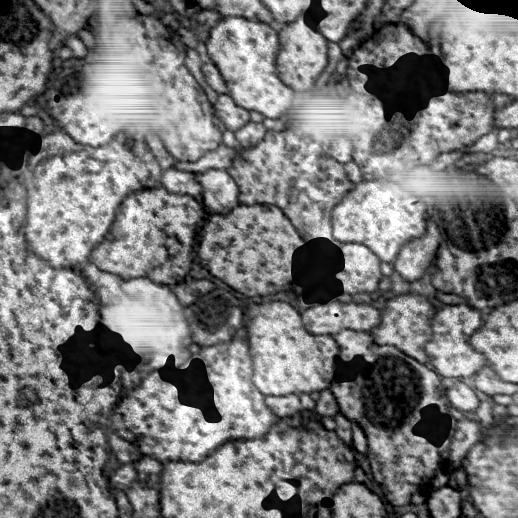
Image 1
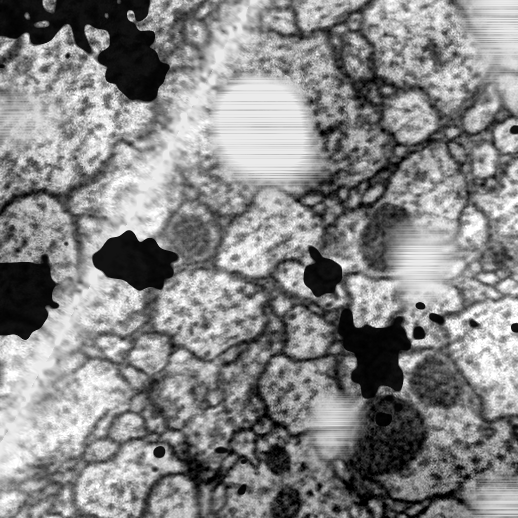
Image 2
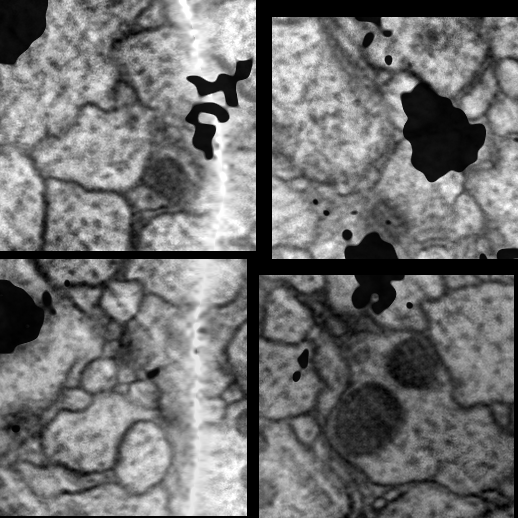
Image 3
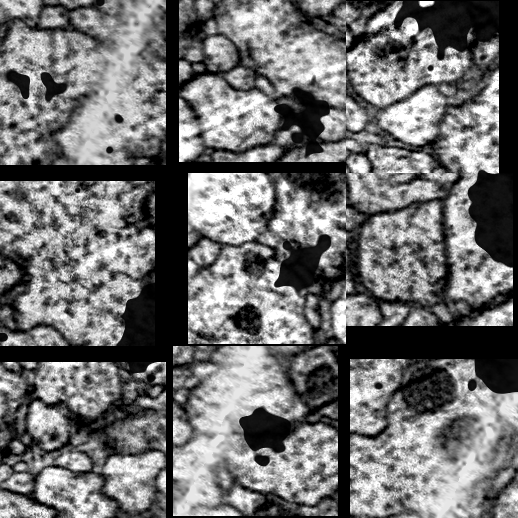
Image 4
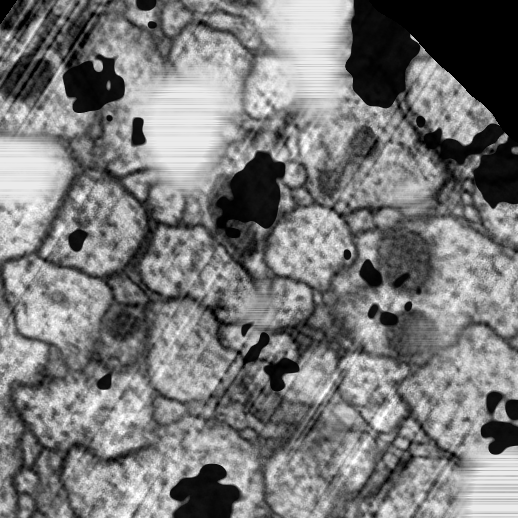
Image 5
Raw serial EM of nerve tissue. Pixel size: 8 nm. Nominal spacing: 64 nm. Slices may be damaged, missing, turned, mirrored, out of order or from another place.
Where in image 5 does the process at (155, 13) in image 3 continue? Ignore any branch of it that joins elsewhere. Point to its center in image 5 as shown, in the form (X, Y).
(31, 447)

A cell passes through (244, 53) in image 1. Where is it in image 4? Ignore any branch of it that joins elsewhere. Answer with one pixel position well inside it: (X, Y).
(232, 120)

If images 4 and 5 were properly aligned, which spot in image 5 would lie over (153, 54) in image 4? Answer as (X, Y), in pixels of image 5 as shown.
(40, 444)

